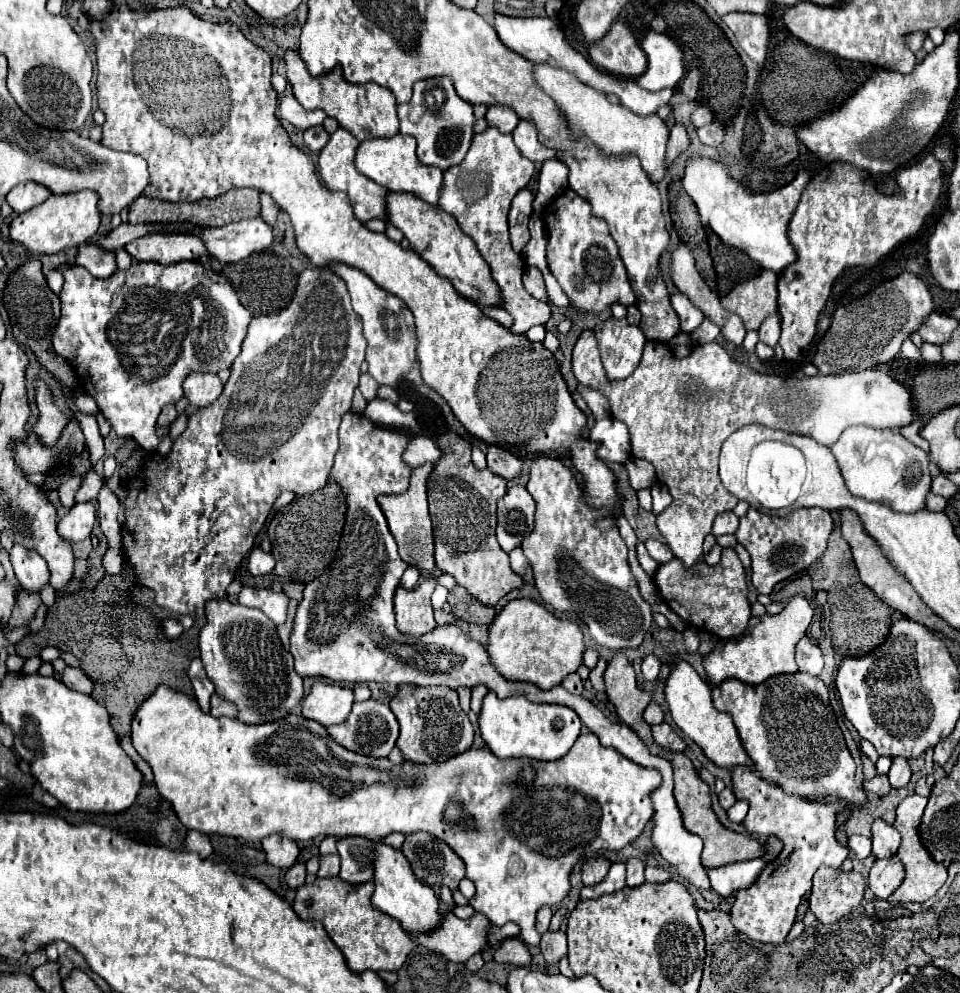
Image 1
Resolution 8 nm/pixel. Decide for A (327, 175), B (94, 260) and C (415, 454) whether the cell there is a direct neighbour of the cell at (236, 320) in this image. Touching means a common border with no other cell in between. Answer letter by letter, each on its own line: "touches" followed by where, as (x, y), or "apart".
A: apart
B: touches (93, 275)
C: apart

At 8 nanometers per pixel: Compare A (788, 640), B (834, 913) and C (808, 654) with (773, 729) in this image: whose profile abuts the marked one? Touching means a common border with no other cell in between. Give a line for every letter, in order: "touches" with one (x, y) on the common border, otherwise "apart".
A: touches (753, 684)
B: touches (816, 872)
C: touches (808, 673)

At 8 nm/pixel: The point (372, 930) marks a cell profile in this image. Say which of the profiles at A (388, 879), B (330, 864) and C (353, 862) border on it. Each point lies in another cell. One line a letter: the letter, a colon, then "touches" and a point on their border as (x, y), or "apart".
A: touches (387, 913)
B: touches (328, 876)
C: touches (353, 883)

